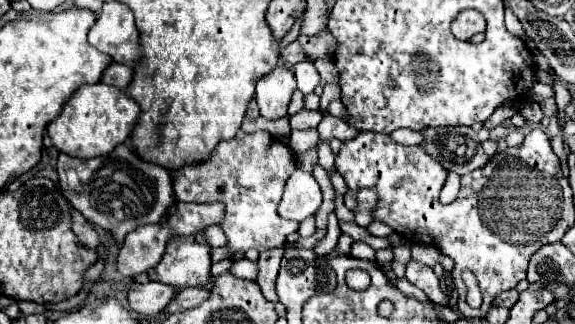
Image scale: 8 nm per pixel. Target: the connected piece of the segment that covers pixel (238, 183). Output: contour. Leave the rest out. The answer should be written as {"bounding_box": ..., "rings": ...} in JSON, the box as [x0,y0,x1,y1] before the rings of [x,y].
{"bounding_box":[173,130,299,252],"rings":[[[243,130],[229,142],[221,142],[207,162],[187,166],[173,178],[173,190],[179,202],[223,202],[227,206],[221,228],[227,236],[227,248],[231,252],[247,252],[255,248],[259,252],[269,248],[283,248],[285,236],[297,232],[299,222],[283,220],[277,214],[279,196],[287,176],[295,170],[295,160],[289,150],[271,150],[273,136],[267,130],[245,134]]]}

